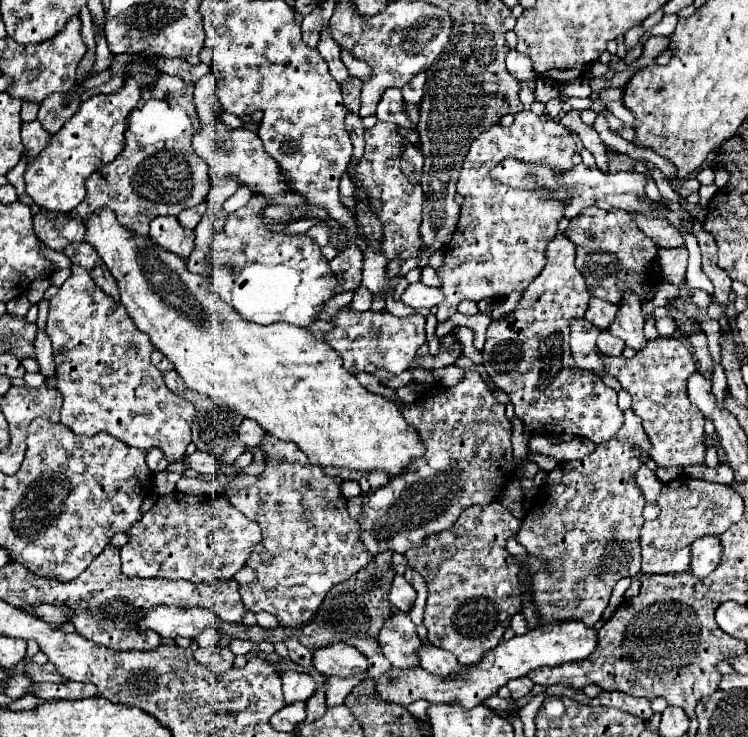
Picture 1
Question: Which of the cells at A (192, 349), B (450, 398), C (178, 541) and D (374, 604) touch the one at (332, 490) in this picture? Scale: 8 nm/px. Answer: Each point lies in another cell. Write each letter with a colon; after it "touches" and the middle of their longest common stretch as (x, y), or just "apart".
A: touches (296, 446)
B: touches (362, 541)
C: touches (246, 518)
D: touches (324, 597)

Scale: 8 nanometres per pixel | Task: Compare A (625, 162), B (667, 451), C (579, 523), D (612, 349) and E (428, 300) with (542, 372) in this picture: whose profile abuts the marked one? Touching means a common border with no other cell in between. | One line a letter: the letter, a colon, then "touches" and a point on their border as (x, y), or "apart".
A: apart
B: touches (572, 353)
C: touches (616, 433)
D: apart
E: apart

